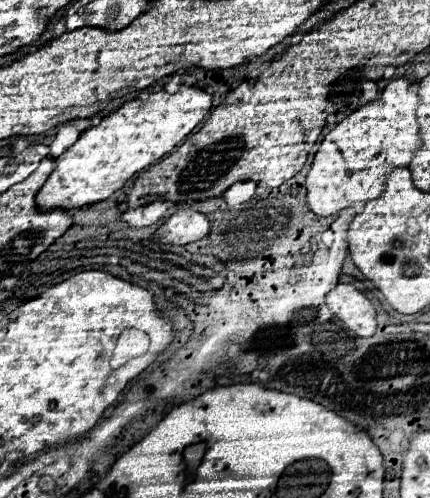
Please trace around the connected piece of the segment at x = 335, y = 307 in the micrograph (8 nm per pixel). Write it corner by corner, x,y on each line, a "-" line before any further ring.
338,284
326,294
326,306
358,336
376,332
376,310
370,300
352,284

